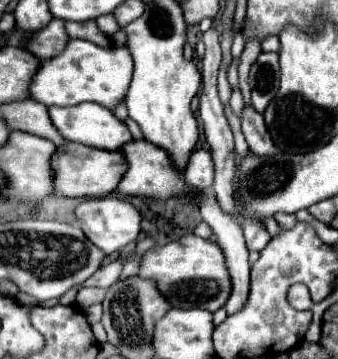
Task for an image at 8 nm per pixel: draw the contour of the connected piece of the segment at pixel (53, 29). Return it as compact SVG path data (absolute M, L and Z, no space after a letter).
M52 19L46 29L38 31L36 35L32 35L26 41L26 47L38 59L52 59L54 55L58 55L60 51L64 51L68 39L70 37L64 31L64 21L62 19Z

